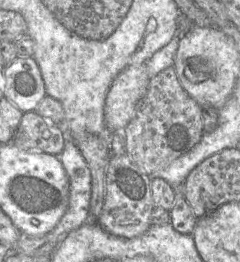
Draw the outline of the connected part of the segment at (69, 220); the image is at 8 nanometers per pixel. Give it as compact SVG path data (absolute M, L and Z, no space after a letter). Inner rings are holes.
M66 139L59 156L70 183L67 210L51 231L58 236L58 246L72 231L89 220L92 181L90 169L74 140Z

